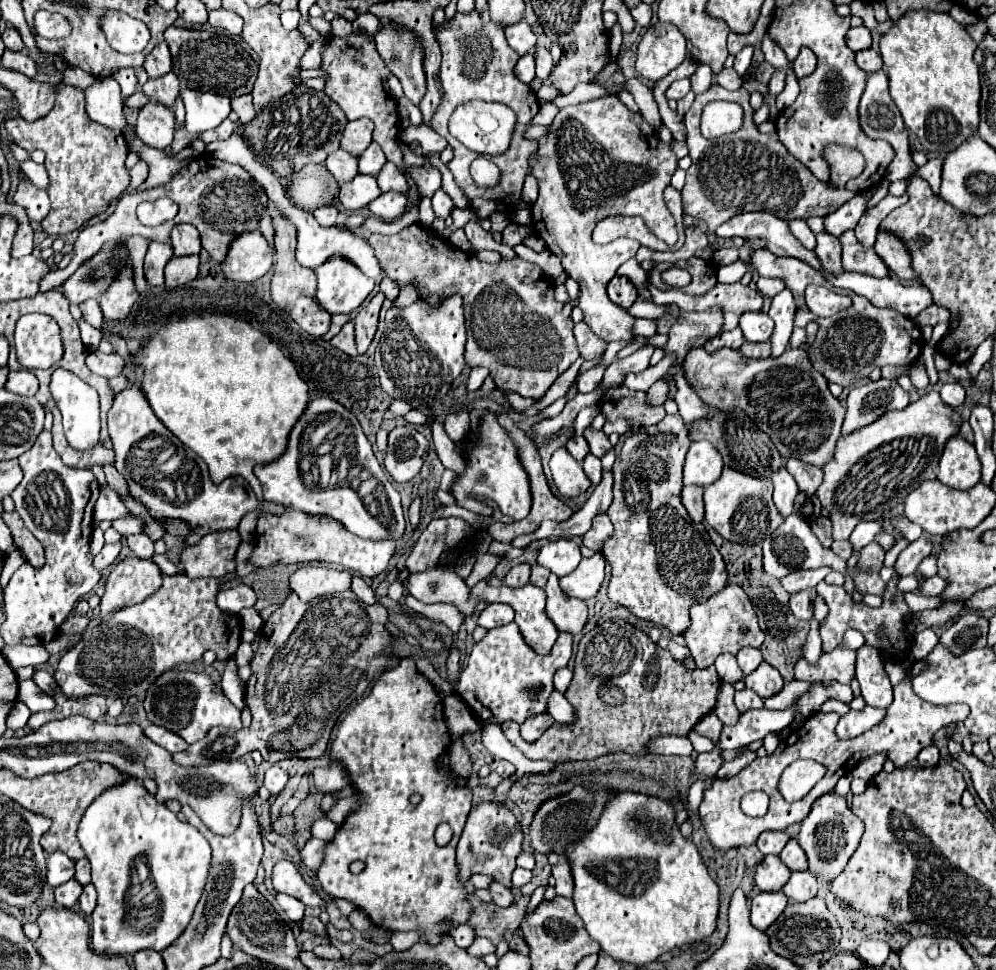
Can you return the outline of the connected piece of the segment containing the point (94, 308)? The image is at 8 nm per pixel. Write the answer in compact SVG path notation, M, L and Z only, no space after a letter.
M94 298L82 302L80 304L80 310L82 310L82 318L88 324L92 324L94 328L100 328L102 326L102 310L100 310L100 306L98 306L98 302Z

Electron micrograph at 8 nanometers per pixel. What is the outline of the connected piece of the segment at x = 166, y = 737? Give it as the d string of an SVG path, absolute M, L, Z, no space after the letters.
M150 724L150 726L144 730L144 734L146 734L152 742L156 742L158 746L166 748L166 750L172 752L172 754L174 754L174 752L184 752L184 750L188 748L188 744L186 744L178 734L170 732L170 730L162 728L162 726Z

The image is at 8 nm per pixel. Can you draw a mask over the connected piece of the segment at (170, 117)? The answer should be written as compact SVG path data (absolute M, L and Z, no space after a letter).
M148 102L138 112L136 134L146 146L166 150L174 138L174 114L172 114L172 110L162 106L160 102Z

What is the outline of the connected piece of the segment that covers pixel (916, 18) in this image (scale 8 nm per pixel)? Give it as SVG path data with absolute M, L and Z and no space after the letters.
M908 10L898 22L894 22L894 26L882 34L880 38L880 56L884 60L884 66L888 66L888 78L890 78L890 96L894 100L894 104L900 108L902 118L906 122L906 126L918 136L920 144L924 146L924 150L928 150L930 154L940 154L946 156L950 150L956 150L966 138L974 136L978 130L978 122L980 122L980 112L978 112L978 102L980 102L980 74L978 74L978 66L974 62L974 50L976 50L976 42L968 36L966 28L962 24L958 24L950 14L944 12L932 12L932 10Z

